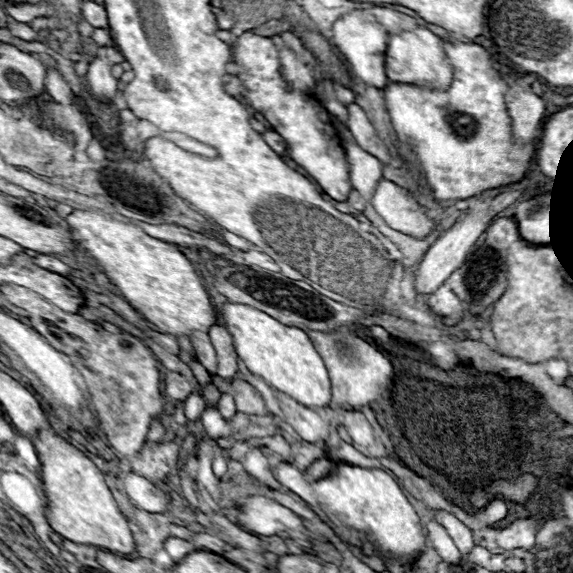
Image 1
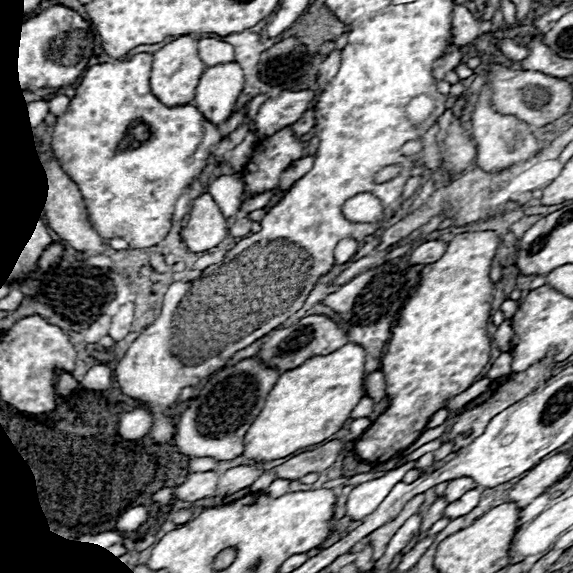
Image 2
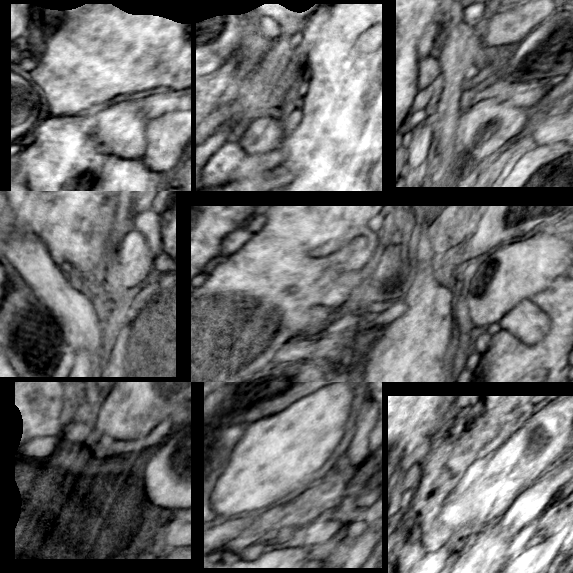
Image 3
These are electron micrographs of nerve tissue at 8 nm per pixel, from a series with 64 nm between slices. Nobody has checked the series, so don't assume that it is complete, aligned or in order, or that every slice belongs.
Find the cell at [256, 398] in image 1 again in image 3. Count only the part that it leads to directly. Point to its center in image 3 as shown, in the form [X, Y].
[311, 505]

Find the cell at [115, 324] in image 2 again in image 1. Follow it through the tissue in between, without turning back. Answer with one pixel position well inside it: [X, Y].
[441, 302]

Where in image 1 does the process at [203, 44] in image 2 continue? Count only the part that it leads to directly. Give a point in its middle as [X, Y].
[393, 21]

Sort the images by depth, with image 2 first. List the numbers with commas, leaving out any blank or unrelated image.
2, 3, 1

